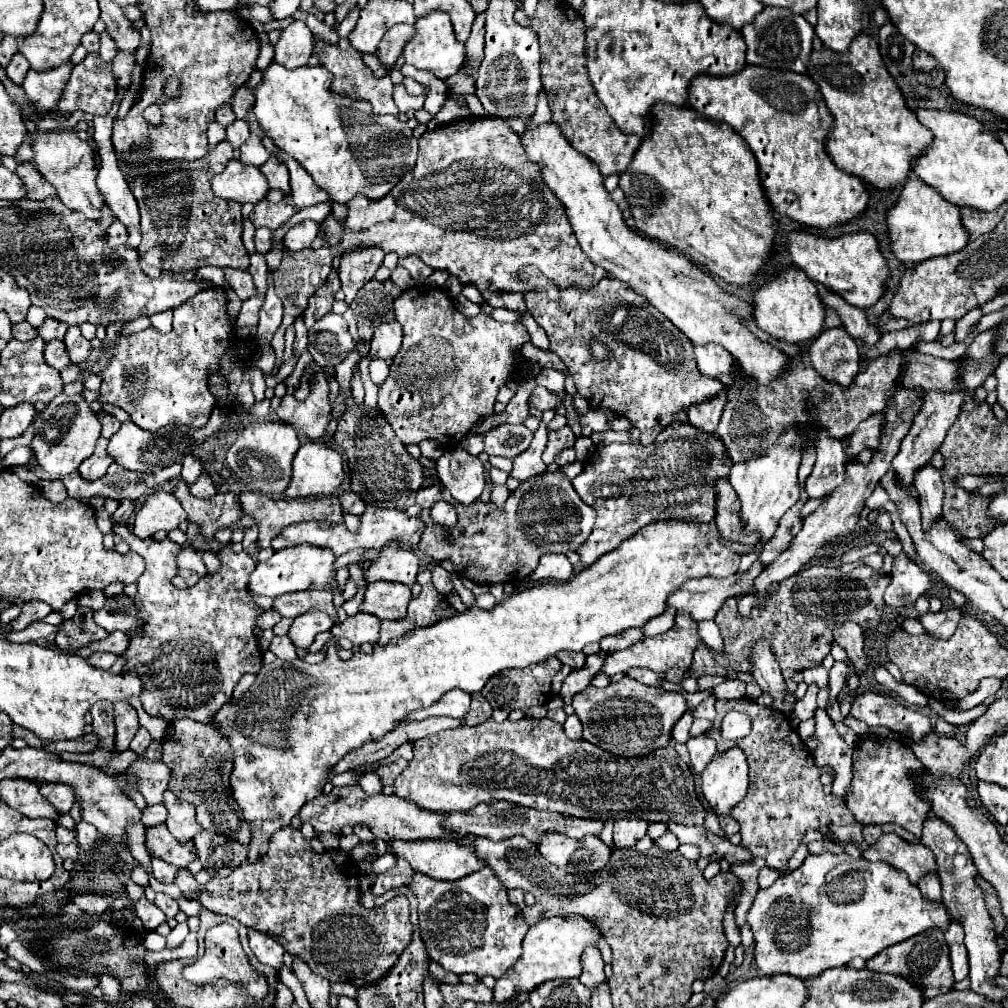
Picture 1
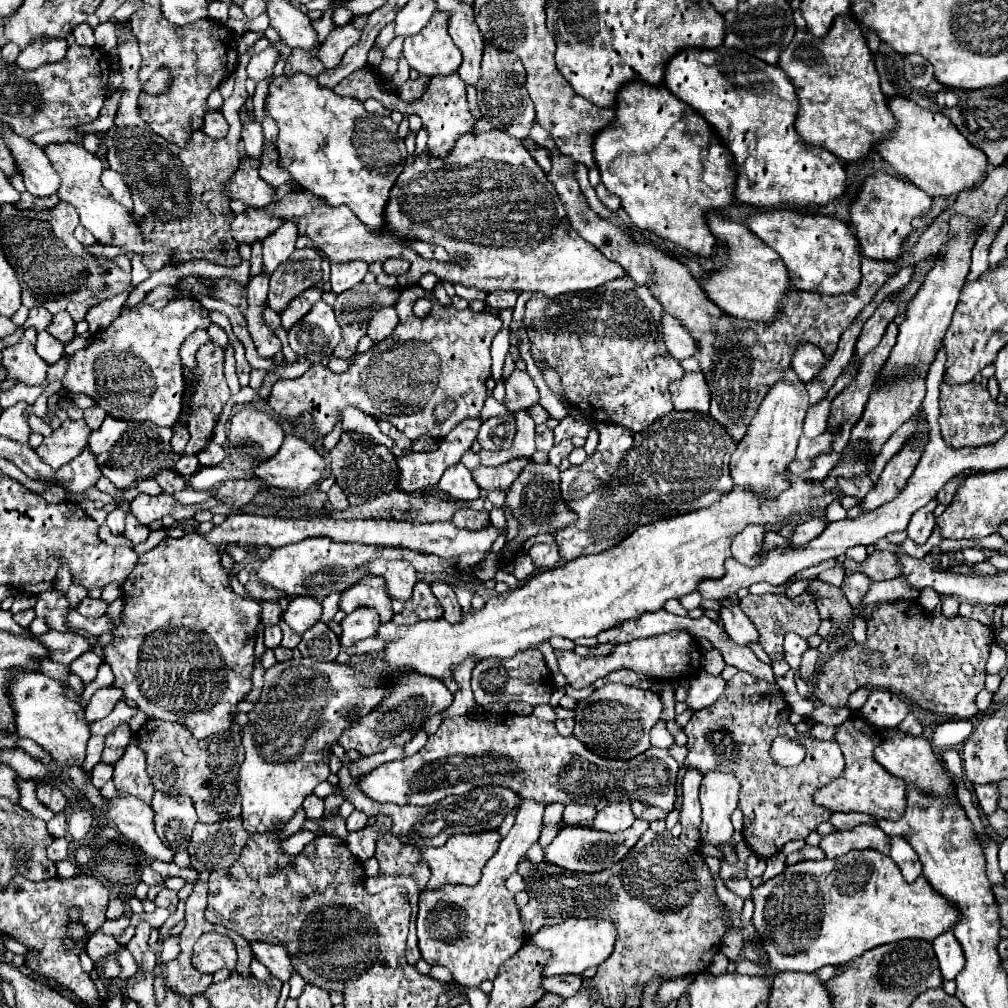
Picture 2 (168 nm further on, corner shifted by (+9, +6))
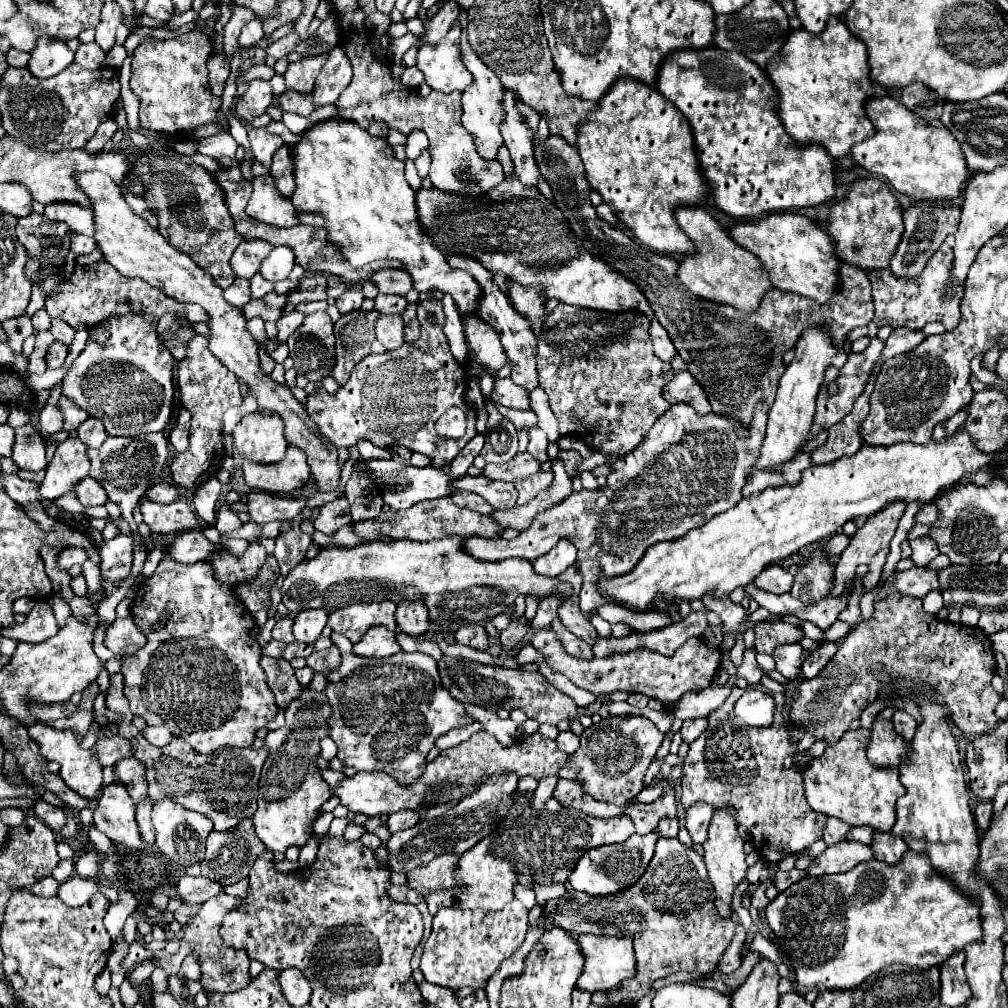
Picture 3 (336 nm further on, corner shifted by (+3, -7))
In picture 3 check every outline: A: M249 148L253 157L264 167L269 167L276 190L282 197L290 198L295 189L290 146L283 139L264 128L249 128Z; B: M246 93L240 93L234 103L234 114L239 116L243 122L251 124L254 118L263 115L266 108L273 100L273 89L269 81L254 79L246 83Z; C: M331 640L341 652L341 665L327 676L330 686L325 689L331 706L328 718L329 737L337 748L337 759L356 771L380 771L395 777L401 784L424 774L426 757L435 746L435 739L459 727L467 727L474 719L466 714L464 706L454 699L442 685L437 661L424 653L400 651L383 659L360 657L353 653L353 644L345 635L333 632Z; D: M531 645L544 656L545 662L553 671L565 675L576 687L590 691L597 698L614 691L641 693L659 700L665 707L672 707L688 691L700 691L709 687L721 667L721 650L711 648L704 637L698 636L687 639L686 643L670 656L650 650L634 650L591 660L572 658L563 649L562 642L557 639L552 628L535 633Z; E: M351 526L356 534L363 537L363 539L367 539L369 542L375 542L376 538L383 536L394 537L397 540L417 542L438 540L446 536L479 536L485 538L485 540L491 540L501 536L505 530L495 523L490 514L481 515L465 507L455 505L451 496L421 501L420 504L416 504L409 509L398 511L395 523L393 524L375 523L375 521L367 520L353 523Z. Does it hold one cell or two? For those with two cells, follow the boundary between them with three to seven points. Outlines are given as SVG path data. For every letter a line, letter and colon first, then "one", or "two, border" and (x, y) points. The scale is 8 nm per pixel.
A: two, border (284, 145), (282, 144), (273, 153), (270, 167)
B: one
C: one
D: one
E: one

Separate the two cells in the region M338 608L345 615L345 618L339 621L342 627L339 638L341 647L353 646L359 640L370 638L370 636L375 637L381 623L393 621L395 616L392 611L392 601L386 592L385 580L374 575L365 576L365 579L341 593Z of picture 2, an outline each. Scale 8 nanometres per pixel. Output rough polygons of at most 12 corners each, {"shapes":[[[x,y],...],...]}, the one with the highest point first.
{"shapes":[[[369,575],[340,595],[344,615],[372,608],[381,623],[393,621],[386,582]],[[356,608],[339,622],[341,647],[375,637],[378,612]]]}

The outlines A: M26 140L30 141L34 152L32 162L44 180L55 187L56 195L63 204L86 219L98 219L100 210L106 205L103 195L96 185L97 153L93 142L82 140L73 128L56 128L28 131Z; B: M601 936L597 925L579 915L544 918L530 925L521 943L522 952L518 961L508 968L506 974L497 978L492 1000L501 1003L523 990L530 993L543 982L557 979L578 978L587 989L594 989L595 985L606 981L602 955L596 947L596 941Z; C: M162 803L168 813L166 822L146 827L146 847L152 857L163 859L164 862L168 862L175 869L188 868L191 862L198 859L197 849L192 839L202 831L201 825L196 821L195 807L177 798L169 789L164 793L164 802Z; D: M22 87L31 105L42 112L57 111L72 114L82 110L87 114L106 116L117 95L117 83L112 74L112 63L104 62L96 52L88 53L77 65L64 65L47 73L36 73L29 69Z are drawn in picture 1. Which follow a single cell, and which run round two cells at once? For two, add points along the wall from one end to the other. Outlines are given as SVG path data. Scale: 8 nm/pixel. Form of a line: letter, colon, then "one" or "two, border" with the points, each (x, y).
A: one
B: two, border (595, 945), (587, 945), (579, 954), (580, 968), (578, 977)
C: two, border (165, 823), (168, 831), (178, 841), (191, 840)
D: two, border (73, 65), (64, 88), (54, 110)

